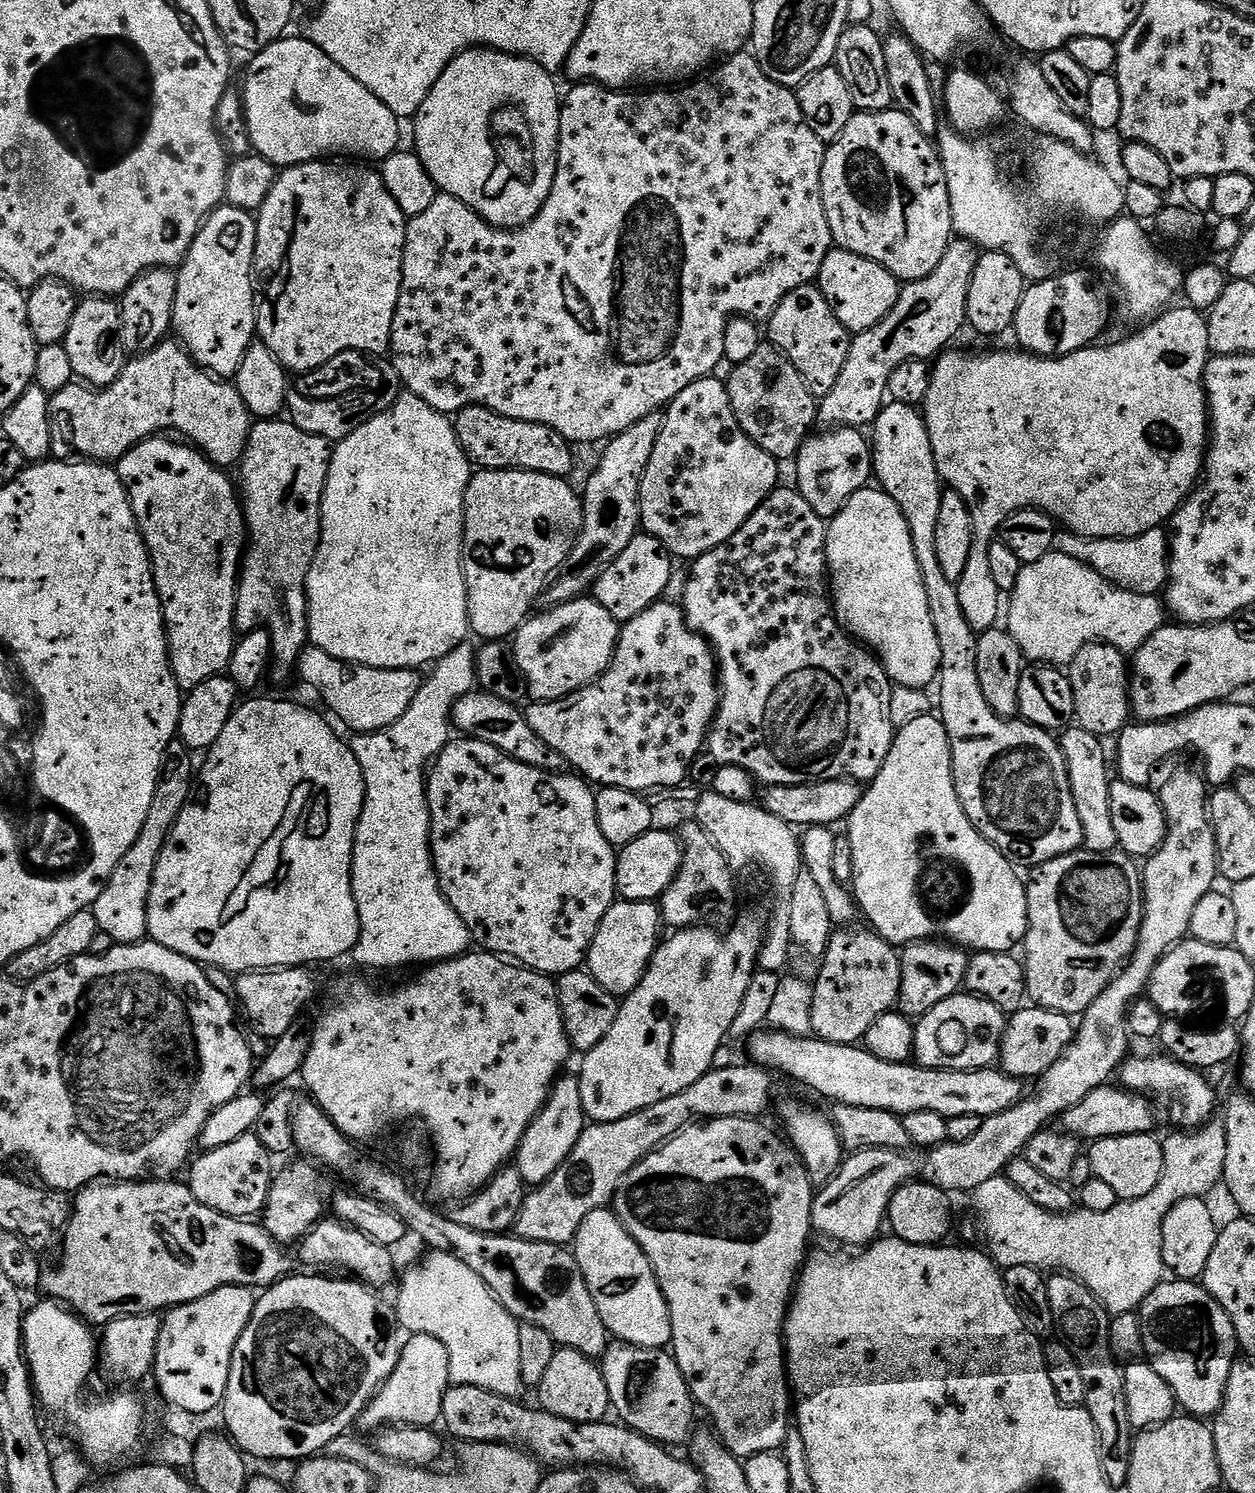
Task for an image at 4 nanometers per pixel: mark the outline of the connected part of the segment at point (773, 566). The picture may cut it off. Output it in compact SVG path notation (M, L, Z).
M777 487L754 510L754 514L744 523L742 530L734 534L722 546L702 554L691 561L686 594L682 601L684 616L694 632L699 632L708 641L718 665L718 679L720 681L720 706L716 709L716 717L712 720L712 727L708 729L706 741L707 755L712 755L717 765L738 766L749 772L754 779L764 786L773 784L813 784L827 780L843 780L845 778L857 782L870 782L882 770L882 762L886 762L886 754L890 754L890 746L894 729L890 722L890 694L894 687L879 659L867 647L861 646L853 637L849 636L840 626L830 599L830 584L826 579L826 565L824 562L824 547L826 546L825 517L819 516L802 498L802 494L795 487Z

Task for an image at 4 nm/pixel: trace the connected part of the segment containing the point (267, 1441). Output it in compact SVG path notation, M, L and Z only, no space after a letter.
M289 1274L259 1293L254 1314L242 1330L230 1362L230 1382L222 1405L226 1432L241 1452L260 1460L307 1460L323 1453L326 1442L345 1435L380 1385L394 1374L406 1339L395 1307L369 1285L352 1278L327 1280L324 1274L296 1275Z

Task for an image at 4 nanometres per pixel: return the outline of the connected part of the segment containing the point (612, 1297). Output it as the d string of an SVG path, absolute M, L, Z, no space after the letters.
M599 1208L586 1214L586 1222L582 1222L574 1241L574 1255L609 1337L639 1348L664 1350L671 1345L672 1327L666 1298L642 1246L634 1242L615 1211Z

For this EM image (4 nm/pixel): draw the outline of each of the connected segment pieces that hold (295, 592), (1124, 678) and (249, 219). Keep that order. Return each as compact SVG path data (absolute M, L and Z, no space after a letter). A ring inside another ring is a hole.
M273 418L271 420L257 419L252 425L250 434L248 435L248 445L244 451L244 459L238 465L240 471L240 480L238 476L238 484L242 489L242 503L244 506L244 523L246 525L246 544L247 548L244 553L242 567L240 570L240 579L236 589L236 630L237 633L243 634L252 632L256 628L267 628L270 638L272 639L272 658L274 661L274 672L284 676L288 671L292 672L297 667L297 660L300 652L309 643L308 639L308 571L316 557L316 551L320 545L320 507L322 506L322 498L324 497L324 487L326 486L326 478L330 470L330 462L332 461L333 445L326 438L315 436L314 434L306 434L302 430L298 430L298 426L294 426L291 420L287 418Z
M1087 644L1066 665L1068 681L1074 690L1075 723L1090 734L1107 738L1124 731L1130 720L1128 682L1130 664L1125 653L1109 644Z
M221 206L208 215L208 221L188 251L188 257L176 272L176 301L172 327L179 343L188 349L201 368L217 378L235 377L246 350L254 343L258 292L254 287L256 262L256 216L241 208Z

